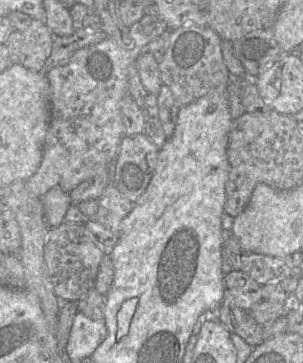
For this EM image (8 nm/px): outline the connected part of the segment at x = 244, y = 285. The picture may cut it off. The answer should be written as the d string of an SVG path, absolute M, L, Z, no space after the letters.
M232 271L226 274L224 286L234 297L236 306L246 312L263 301L262 286L242 271Z

